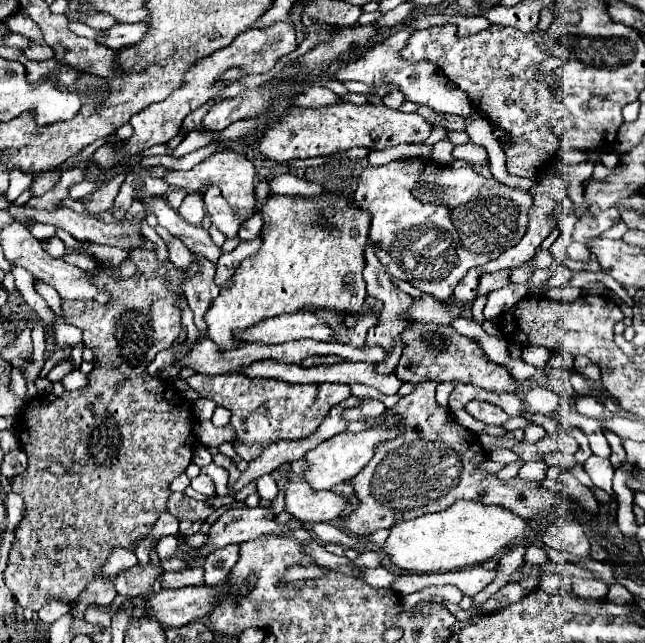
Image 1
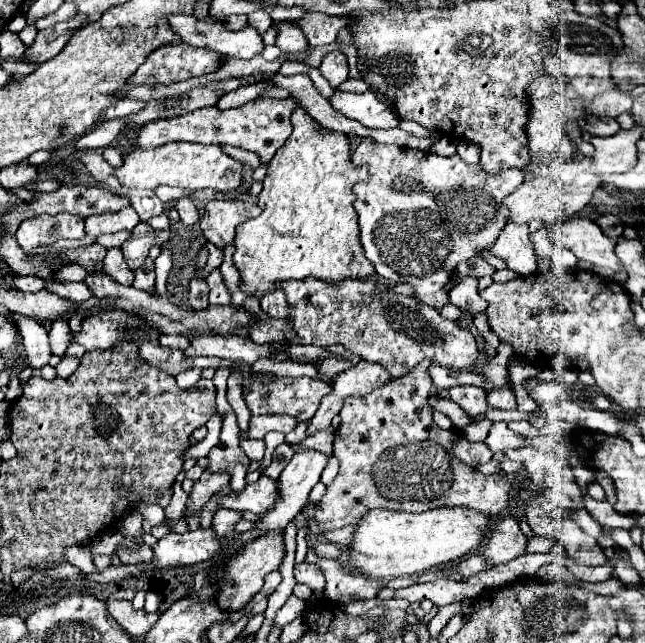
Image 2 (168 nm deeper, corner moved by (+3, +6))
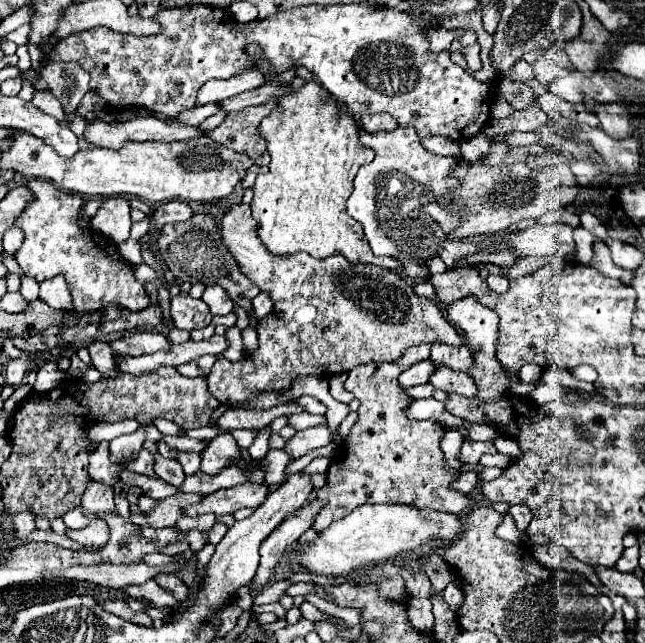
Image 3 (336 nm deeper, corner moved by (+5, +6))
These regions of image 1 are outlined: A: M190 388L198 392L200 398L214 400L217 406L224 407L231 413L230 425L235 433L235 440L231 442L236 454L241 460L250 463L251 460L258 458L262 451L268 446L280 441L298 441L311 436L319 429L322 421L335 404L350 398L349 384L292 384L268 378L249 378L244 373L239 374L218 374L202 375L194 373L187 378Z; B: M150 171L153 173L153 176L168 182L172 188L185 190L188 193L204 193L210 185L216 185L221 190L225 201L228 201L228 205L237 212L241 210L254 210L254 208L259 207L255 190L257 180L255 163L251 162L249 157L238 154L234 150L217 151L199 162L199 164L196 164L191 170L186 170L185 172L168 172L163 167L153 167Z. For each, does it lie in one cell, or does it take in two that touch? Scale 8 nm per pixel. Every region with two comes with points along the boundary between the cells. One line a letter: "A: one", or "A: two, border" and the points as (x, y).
A: one
B: one

